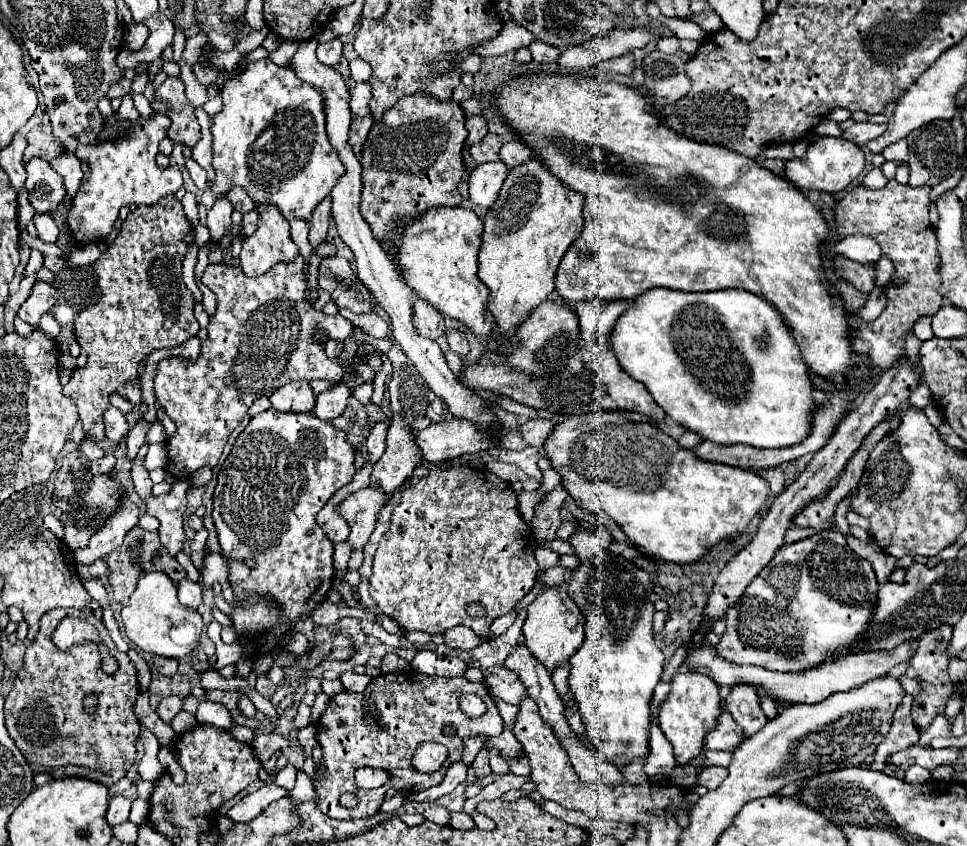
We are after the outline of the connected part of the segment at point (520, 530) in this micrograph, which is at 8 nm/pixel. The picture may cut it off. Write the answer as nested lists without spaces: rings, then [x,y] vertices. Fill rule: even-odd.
[[[432,467],[424,477],[418,479],[418,483],[410,485],[408,489],[402,491],[402,501],[400,505],[394,509],[392,519],[390,519],[390,529],[388,533],[382,537],[376,555],[374,555],[374,565],[372,565],[372,577],[370,577],[370,597],[374,599],[376,607],[382,609],[384,615],[392,617],[398,621],[398,625],[404,631],[426,631],[430,635],[434,633],[446,633],[448,629],[456,627],[456,625],[466,625],[470,627],[482,641],[492,641],[492,633],[490,633],[490,623],[494,617],[500,617],[504,613],[508,613],[532,587],[536,581],[536,573],[538,573],[538,565],[534,559],[534,551],[538,545],[534,543],[534,535],[530,533],[530,527],[526,525],[526,521],[520,517],[518,513],[518,497],[512,491],[512,487],[502,481],[498,475],[494,475],[488,469],[474,469],[474,467],[448,467],[448,469],[440,469],[440,467]],[[472,601],[480,601],[482,605],[486,605],[486,617],[482,619],[470,619],[470,615],[466,615],[466,605]]]

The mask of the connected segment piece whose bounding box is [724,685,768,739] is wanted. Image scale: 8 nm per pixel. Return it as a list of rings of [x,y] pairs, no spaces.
[[[736,685],[728,693],[724,703],[726,703],[726,709],[730,711],[730,715],[736,719],[736,723],[742,727],[744,739],[752,737],[768,723],[754,687],[744,687],[744,685],[738,687]]]

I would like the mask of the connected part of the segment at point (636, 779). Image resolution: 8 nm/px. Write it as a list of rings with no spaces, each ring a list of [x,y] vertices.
[[[636,758],[631,763],[625,765],[621,772],[628,783],[636,785],[636,783],[642,783],[644,779],[648,779],[648,776],[644,773],[644,758]]]

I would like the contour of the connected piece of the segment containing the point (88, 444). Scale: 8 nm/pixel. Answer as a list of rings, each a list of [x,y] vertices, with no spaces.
[[[82,441],[82,451],[84,451],[84,455],[90,459],[90,461],[96,461],[96,459],[100,459],[102,455],[104,455],[104,451],[98,447],[98,443],[94,443],[94,441]]]

